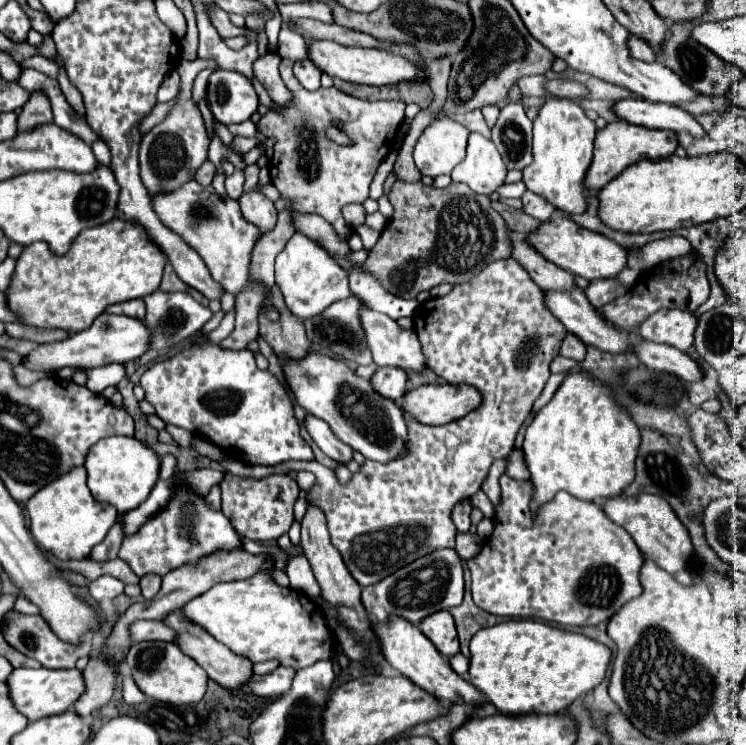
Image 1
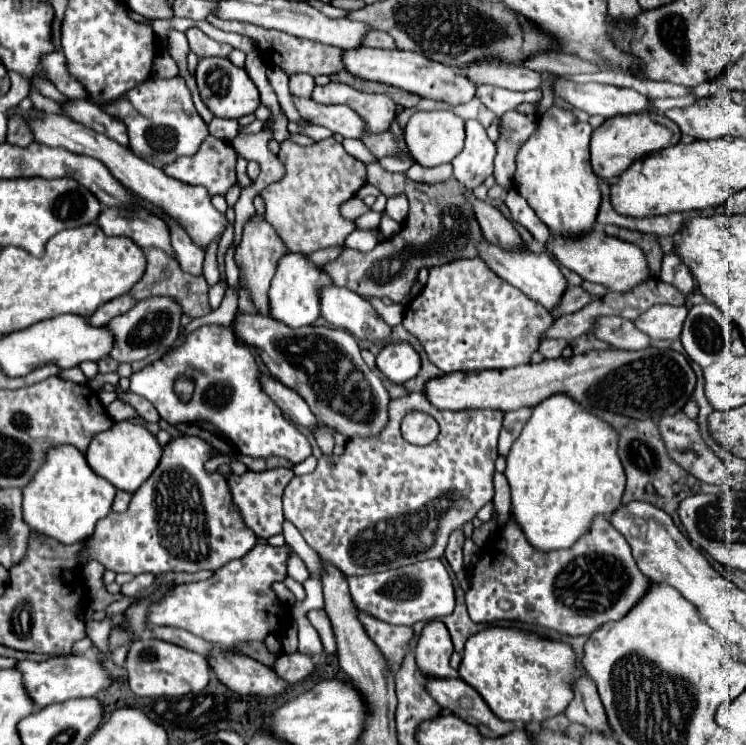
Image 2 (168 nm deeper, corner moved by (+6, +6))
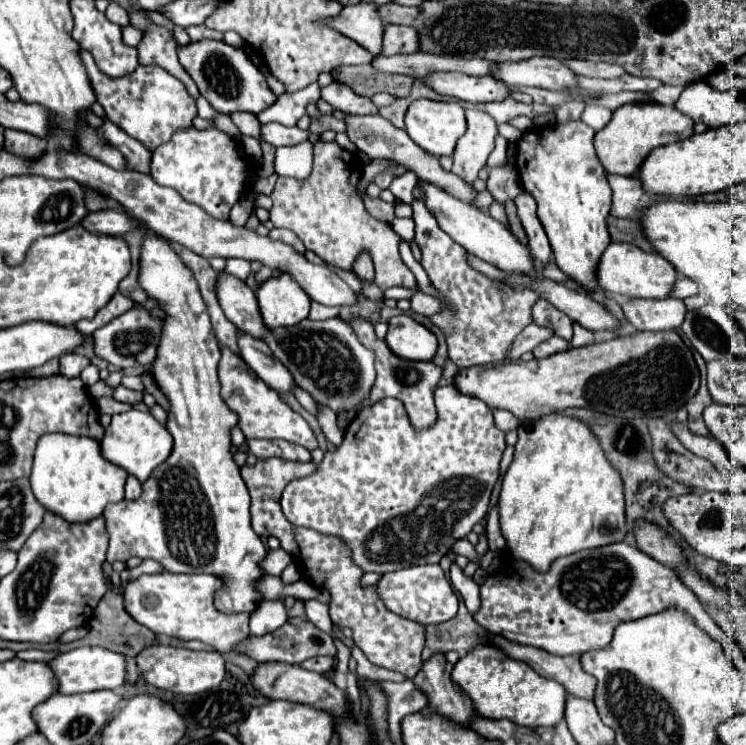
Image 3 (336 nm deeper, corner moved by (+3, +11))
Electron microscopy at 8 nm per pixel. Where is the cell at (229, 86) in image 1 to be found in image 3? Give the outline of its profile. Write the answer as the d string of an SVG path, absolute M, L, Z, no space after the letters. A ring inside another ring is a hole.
M199 41L189 43L187 47L181 47L179 61L185 67L185 71L193 77L193 81L199 87L199 93L211 103L211 107L219 113L231 115L235 111L247 111L247 113L261 113L261 109L267 109L277 99L273 91L267 85L265 75L249 61L245 51L229 47L223 41Z

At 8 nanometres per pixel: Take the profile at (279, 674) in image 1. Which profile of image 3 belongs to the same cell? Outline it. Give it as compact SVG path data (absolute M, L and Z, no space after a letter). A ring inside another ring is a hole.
M313 657L307 659L303 663L299 663L303 669L307 671L315 671L315 673L327 673L333 667L333 657Z

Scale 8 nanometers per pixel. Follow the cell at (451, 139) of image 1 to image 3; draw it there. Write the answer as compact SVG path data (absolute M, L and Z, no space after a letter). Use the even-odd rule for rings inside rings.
M417 99L409 105L405 115L405 129L409 137L427 153L435 157L453 155L453 149L459 141L459 137L465 133L465 111L455 101L431 101L431 99Z

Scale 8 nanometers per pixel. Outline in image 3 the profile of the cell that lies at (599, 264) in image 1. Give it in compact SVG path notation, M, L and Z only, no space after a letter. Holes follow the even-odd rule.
M609 243L599 259L595 275L601 289L625 295L629 299L663 299L677 279L677 271L667 259L655 253L645 253L631 243Z

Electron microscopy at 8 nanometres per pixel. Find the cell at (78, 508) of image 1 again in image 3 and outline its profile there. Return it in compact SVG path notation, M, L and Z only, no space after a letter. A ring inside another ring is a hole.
M51 433L37 441L35 463L29 477L35 499L49 513L63 517L67 523L91 521L99 517L107 505L119 503L123 499L125 479L125 471L101 457L99 441L65 433Z

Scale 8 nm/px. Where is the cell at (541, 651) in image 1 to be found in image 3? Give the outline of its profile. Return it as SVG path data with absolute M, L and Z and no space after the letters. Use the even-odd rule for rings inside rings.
M477 645L455 663L451 677L471 697L475 711L489 719L511 719L529 729L553 727L563 719L567 701L565 687L553 685L551 679L537 675L527 663L507 657L495 645Z

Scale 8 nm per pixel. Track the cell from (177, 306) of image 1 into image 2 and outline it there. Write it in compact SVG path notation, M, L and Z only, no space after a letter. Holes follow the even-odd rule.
M146 298L140 300L132 310L126 314L120 314L118 318L112 318L106 328L114 334L114 346L110 350L110 358L116 362L138 362L146 356L172 346L176 336L180 334L180 306L170 298Z

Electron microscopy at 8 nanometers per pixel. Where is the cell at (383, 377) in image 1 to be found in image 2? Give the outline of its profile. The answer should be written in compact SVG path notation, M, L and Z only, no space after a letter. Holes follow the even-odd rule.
M388 342L376 356L376 364L384 378L394 384L404 384L420 372L420 354L408 342Z

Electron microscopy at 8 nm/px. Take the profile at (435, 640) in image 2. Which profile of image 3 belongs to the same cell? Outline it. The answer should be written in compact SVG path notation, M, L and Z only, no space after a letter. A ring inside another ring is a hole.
M433 653L413 677L413 683L429 697L429 705L435 707L439 715L469 725L473 703L465 691L453 683L451 671L453 665L447 663L445 653Z

